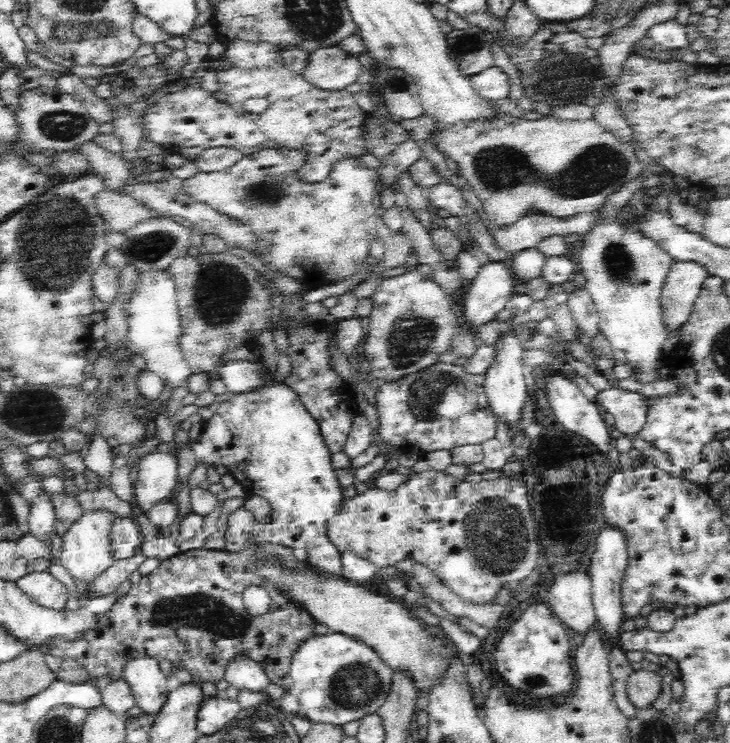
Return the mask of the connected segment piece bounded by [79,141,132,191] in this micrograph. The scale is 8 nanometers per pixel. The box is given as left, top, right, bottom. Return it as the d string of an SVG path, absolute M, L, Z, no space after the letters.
M92 141L80 145L79 152L86 156L91 172L101 176L108 189L116 191L118 187L126 185L126 181L132 177L132 163L104 148L99 148L98 144Z

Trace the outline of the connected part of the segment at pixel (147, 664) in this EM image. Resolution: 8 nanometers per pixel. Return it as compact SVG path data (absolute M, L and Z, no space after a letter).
M147 653L128 659L122 672L135 698L135 704L146 715L157 715L168 696L168 676L162 672L155 657Z

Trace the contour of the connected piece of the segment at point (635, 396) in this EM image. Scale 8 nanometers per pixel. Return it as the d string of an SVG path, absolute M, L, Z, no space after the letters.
M610 388L598 392L594 400L603 412L614 416L615 435L626 434L632 437L644 426L646 417L644 395L636 391Z

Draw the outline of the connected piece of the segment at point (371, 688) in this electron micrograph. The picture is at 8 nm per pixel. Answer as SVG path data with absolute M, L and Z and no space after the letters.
M340 633L315 634L305 640L293 656L289 670L289 677L292 680L291 693L297 695L300 703L299 715L311 723L339 727L347 722L358 720L364 714L377 712L390 693L394 676L372 648Z

